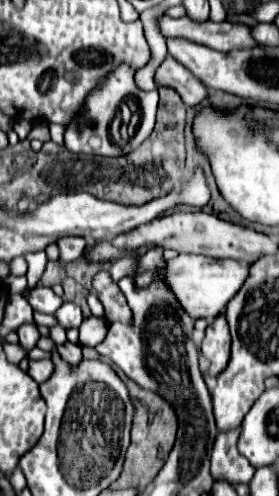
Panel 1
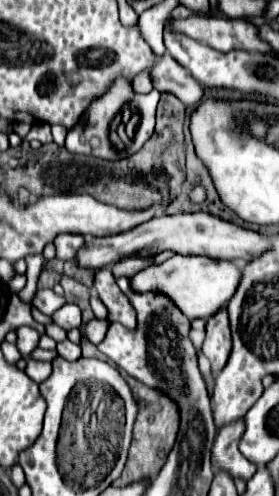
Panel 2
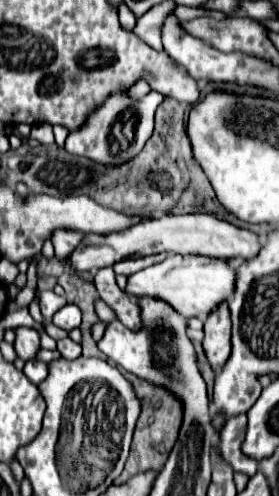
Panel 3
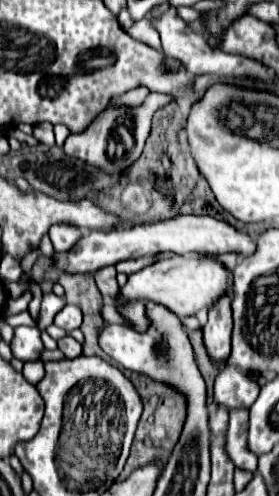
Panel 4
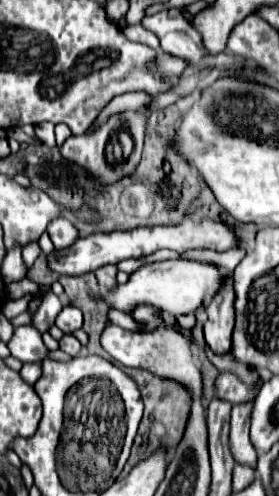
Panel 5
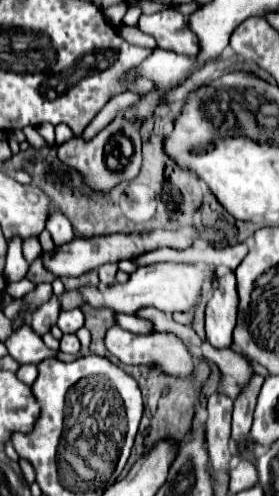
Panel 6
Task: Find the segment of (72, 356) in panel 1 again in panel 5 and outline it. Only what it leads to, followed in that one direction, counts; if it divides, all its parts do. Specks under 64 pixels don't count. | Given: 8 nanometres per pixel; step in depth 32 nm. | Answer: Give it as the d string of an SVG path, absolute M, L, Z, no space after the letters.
M64 334L64 338L60 340L60 350L64 350L70 356L78 356L80 354L80 342L72 336L72 334Z

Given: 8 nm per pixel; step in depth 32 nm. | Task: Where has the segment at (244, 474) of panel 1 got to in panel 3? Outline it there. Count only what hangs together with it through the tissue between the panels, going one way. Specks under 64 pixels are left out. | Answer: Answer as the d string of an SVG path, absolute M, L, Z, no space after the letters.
M246 414L234 416L234 420L228 420L220 430L220 438L214 450L234 472L252 476L258 470L258 464L254 460L248 460L248 456L240 452L240 440L244 440L244 424L246 424Z

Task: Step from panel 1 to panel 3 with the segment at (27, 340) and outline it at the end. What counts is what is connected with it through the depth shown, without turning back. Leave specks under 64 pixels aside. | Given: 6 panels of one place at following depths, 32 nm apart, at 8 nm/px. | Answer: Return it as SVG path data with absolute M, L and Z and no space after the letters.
M16 328L16 340L14 340L14 348L18 358L22 360L32 360L34 354L40 350L40 334L34 328Z

